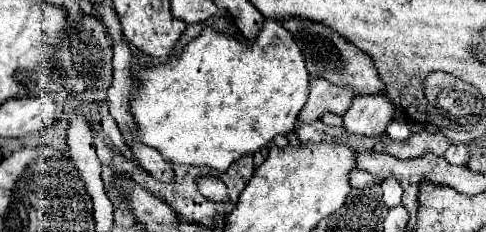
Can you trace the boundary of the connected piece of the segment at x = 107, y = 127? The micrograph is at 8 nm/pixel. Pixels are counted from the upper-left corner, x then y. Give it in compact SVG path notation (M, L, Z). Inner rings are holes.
M103 100L101 101L101 103L102 104L100 107L100 125L102 126L104 132L108 135L112 143L119 149L121 154L126 159L130 160L136 165L139 165L139 162L137 161L137 159L135 159L130 148L125 144L116 121L112 118L112 116L109 113L107 100Z

